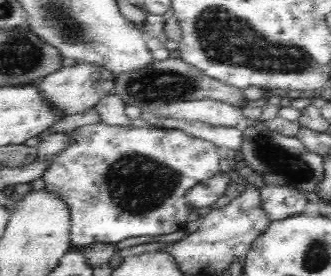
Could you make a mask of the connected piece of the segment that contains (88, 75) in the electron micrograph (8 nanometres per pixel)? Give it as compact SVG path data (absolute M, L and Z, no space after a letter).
M76 63L72 67L62 67L51 73L37 85L41 94L65 116L85 112L97 105L103 97L114 94L118 75L96 64Z

